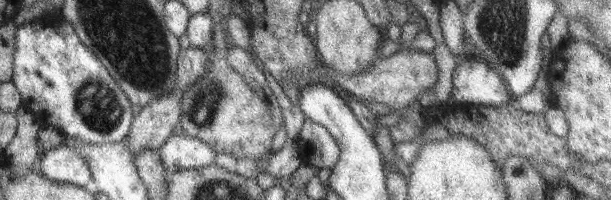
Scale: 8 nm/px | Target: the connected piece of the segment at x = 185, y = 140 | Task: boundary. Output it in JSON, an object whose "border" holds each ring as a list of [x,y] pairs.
{"border":[[[184,134],[170,136],[159,149],[165,171],[169,174],[215,165],[217,153],[208,144]]]}

